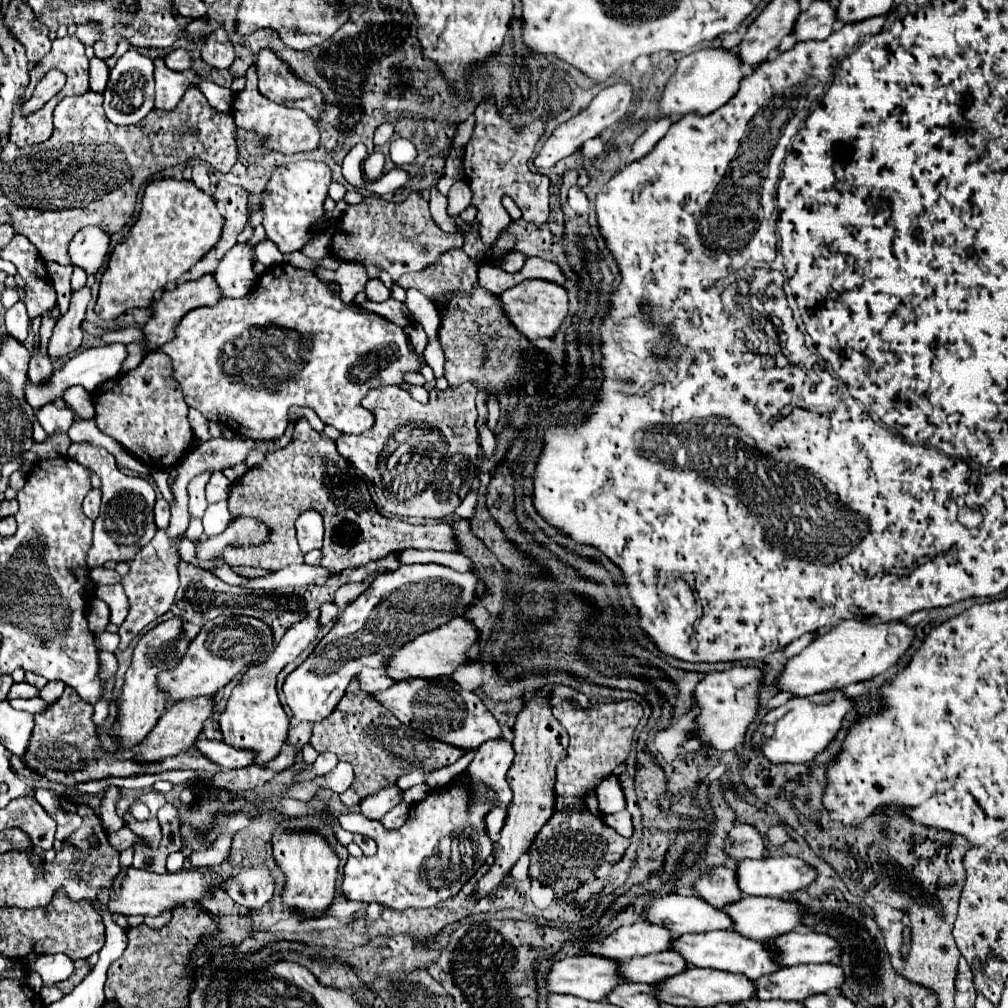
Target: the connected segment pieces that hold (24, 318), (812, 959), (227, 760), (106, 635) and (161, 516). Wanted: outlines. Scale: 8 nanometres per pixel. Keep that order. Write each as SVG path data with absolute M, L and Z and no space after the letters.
M13 275L7 277L5 285L15 289L17 295L19 295L17 303L11 309L7 309L7 313L5 313L5 327L7 327L9 333L13 333L13 337L17 337L23 343L25 337L27 337L27 331L29 331L29 315L25 311L25 287L15 287Z
M793 931L793 935L781 935L781 939L769 943L781 951L783 967L805 963L837 963L841 957L841 943L835 937L817 931Z
M201 737L197 741L197 749L211 763L215 763L223 769L239 769L239 767L247 767L253 763L253 755L249 755L249 751L237 751L223 741L209 741L209 739Z
M103 631L97 635L97 647L105 649L105 651L117 651L119 647L119 635L111 633L111 631Z
M161 497L155 503L155 523L157 527L167 527L169 525L169 503Z

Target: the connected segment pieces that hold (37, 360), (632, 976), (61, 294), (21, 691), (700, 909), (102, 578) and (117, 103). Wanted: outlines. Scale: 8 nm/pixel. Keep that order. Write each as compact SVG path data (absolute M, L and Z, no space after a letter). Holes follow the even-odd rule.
M35 341L35 353L33 353L31 363L29 363L29 381L35 385L43 385L53 375L53 371L55 369L51 365L51 359L47 355L39 355L37 341Z
M665 951L657 955L633 957L623 963L623 975L633 983L659 983L687 969L685 959L677 951Z
M45 261L45 269L47 269L47 275L49 275L55 291L57 291L57 303L59 303L59 305L53 307L51 315L61 315L61 313L65 313L65 307L69 307L69 297L71 297L69 279L71 279L73 267L71 265L63 267L55 261ZM59 307L61 307L61 311L59 311Z
M15 683L9 691L9 699L15 699L15 697L23 697L23 699L33 699L33 697L39 697L39 689L29 685L29 683Z
M665 895L651 901L643 919L667 927L675 937L733 927L733 919L723 909L717 909L699 897L685 895Z
M95 567L91 571L93 575L93 581L97 585L115 585L115 583L121 583L121 575L115 571L115 569L105 569L105 567Z
M129 49L119 61L117 65L111 69L109 75L109 83L103 91L105 97L105 113L109 117L111 123L115 125L133 125L139 123L151 109L153 109L153 95L155 95L155 79L153 79L153 61L139 53L137 49Z

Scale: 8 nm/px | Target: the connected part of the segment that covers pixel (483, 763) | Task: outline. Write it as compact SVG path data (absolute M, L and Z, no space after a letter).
M491 739L485 741L479 749L471 765L467 767L465 775L469 779L485 779L487 785L493 785L497 791L497 801L507 805L511 801L511 791L505 781L505 775L515 759L515 749L511 739Z

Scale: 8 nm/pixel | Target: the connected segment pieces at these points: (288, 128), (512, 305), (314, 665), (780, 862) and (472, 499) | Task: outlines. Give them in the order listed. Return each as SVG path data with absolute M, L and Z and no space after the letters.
M255 65L249 67L247 85L245 85L243 91L239 91L235 95L231 113L235 117L235 123L245 131L255 133L261 141L261 147L267 149L267 151L277 151L277 153L283 153L283 155L313 151L319 145L319 139L321 139L317 123L305 111L281 107L279 103L273 103L265 95L259 93L259 89L257 89L257 67Z
M541 279L521 281L519 285L503 291L501 301L505 303L505 313L509 315L509 319L513 319L513 325L517 325L521 333L529 335L529 339L539 339L539 337L551 339L559 331L561 323L565 321L565 317L569 313L567 289L557 283L549 283L549 281L541 281Z
M437 563L401 565L395 571L377 573L371 585L339 615L333 629L319 641L313 653L287 675L283 683L285 701L295 721L315 723L325 719L353 677L359 679L365 693L385 691L397 685L387 675L391 655L415 637L465 615L479 599L479 585L481 579L475 573L457 573Z
M783 855L783 857L767 857L761 861L745 859L737 865L737 881L741 883L743 895L759 895L759 897L775 897L785 899L789 893L809 887L817 879L817 871L805 863L803 859Z
M471 491L463 499L463 503L457 507L457 515L463 517L463 519L471 519L475 515L475 511L477 511L477 497L479 497L479 493L477 491Z

